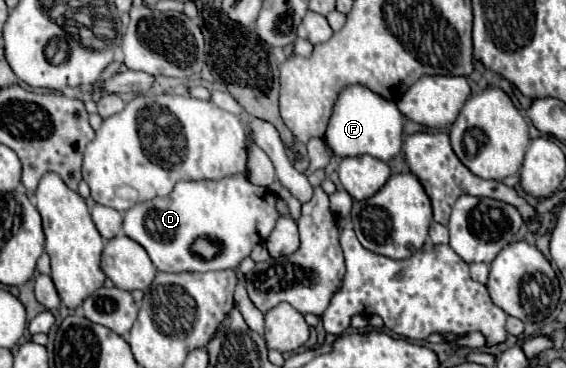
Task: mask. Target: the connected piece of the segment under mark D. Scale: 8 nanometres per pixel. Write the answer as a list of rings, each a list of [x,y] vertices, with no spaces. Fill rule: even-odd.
[[[245,175],[219,181],[181,181],[167,197],[157,197],[131,207],[123,217],[123,233],[137,241],[159,271],[217,271],[237,269],[257,243],[263,243],[277,221],[275,195],[269,189],[253,187]],[[207,237],[219,247],[213,259],[203,259],[191,247],[195,239]]]

